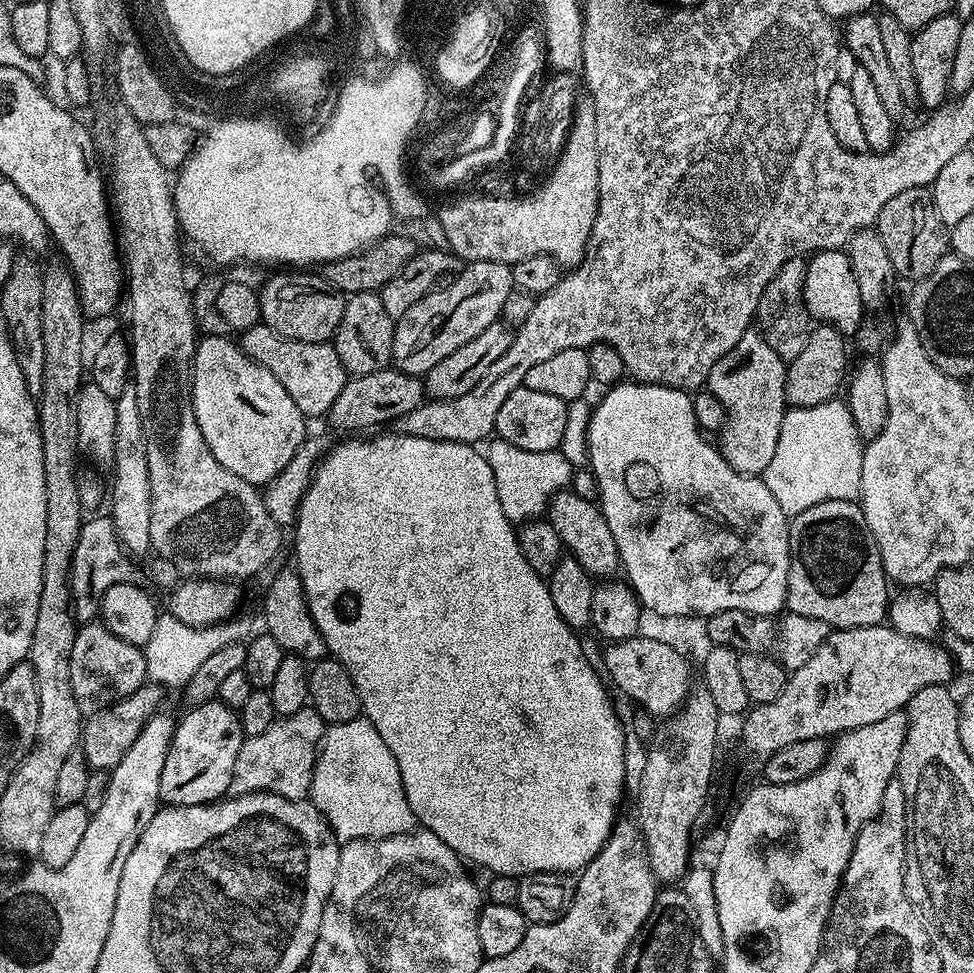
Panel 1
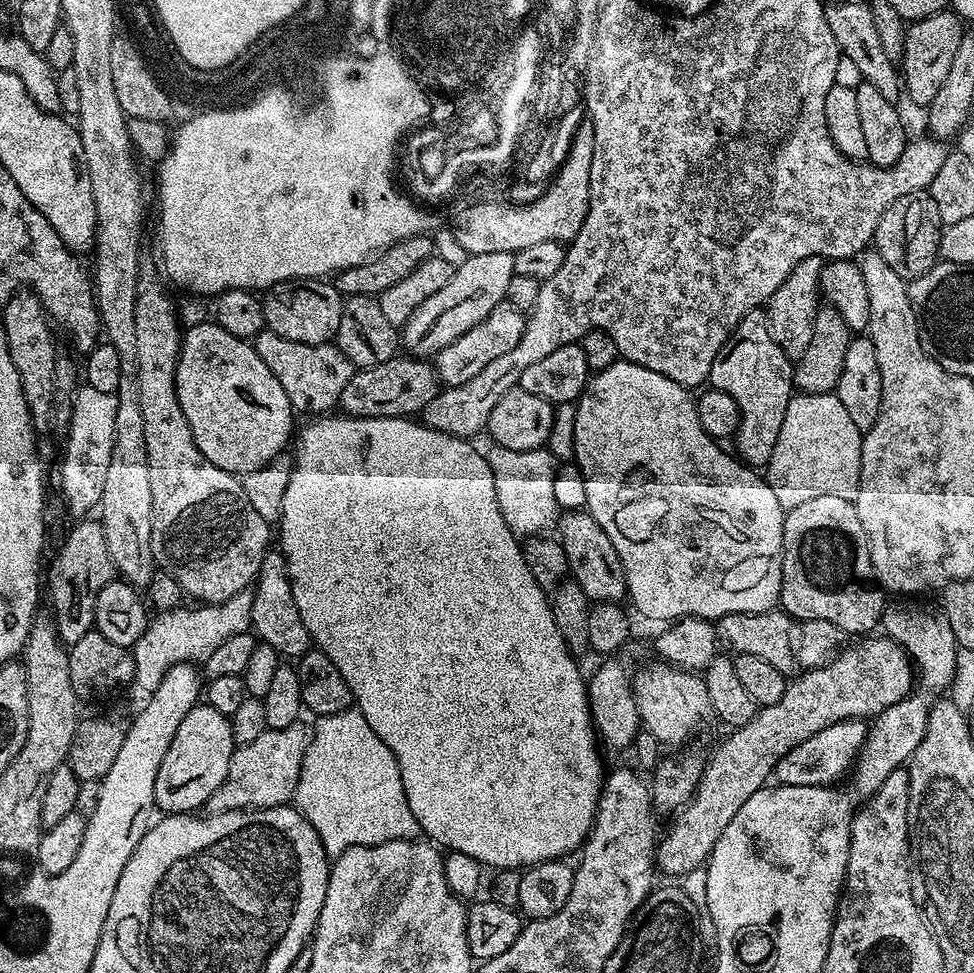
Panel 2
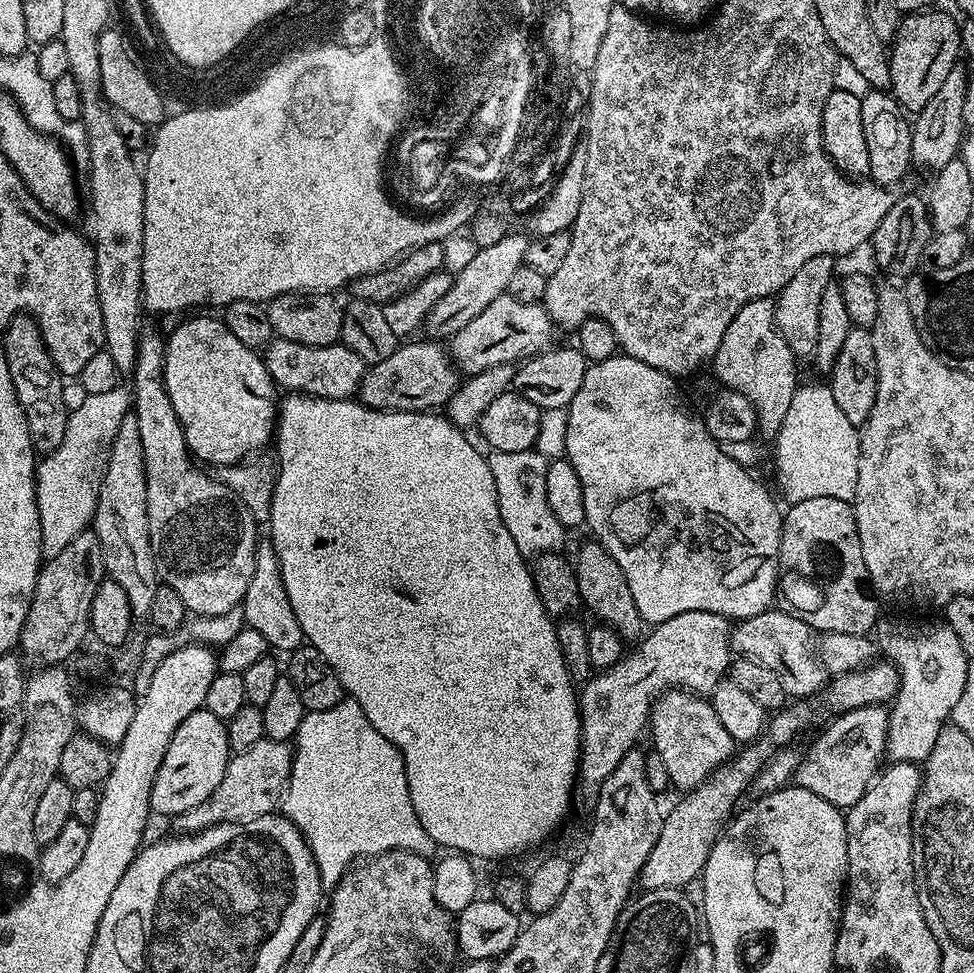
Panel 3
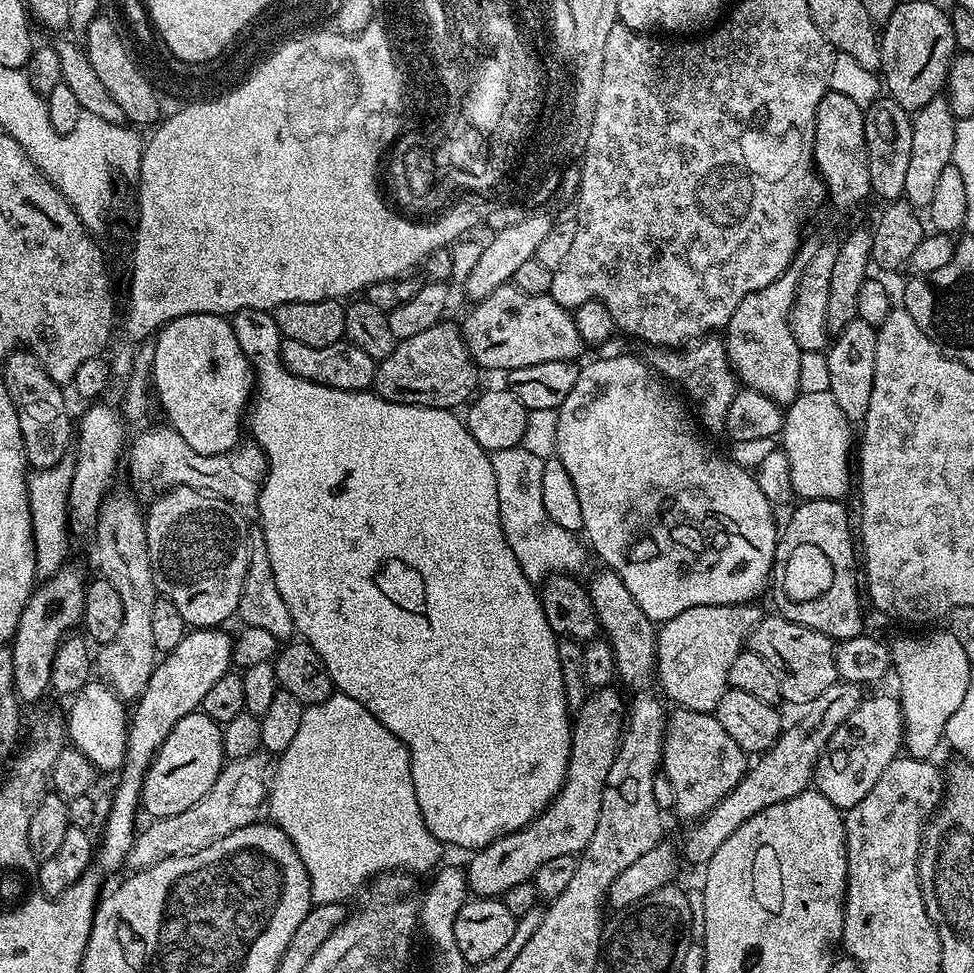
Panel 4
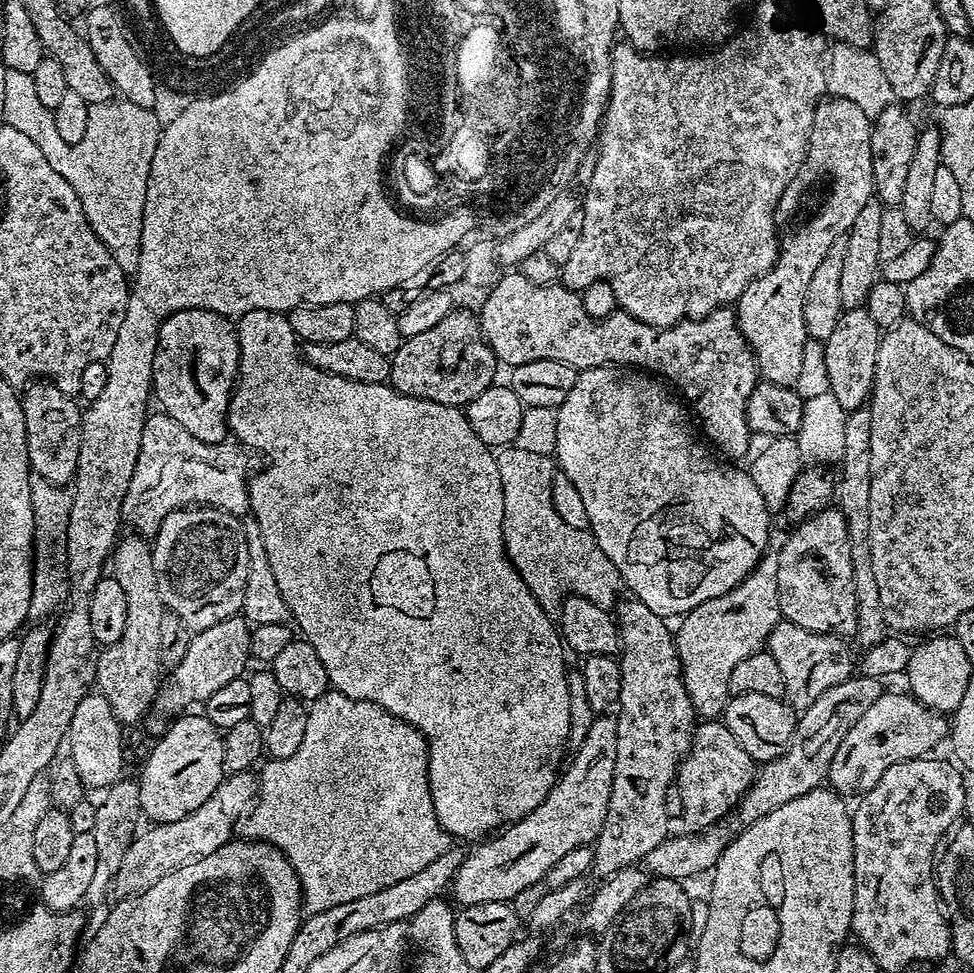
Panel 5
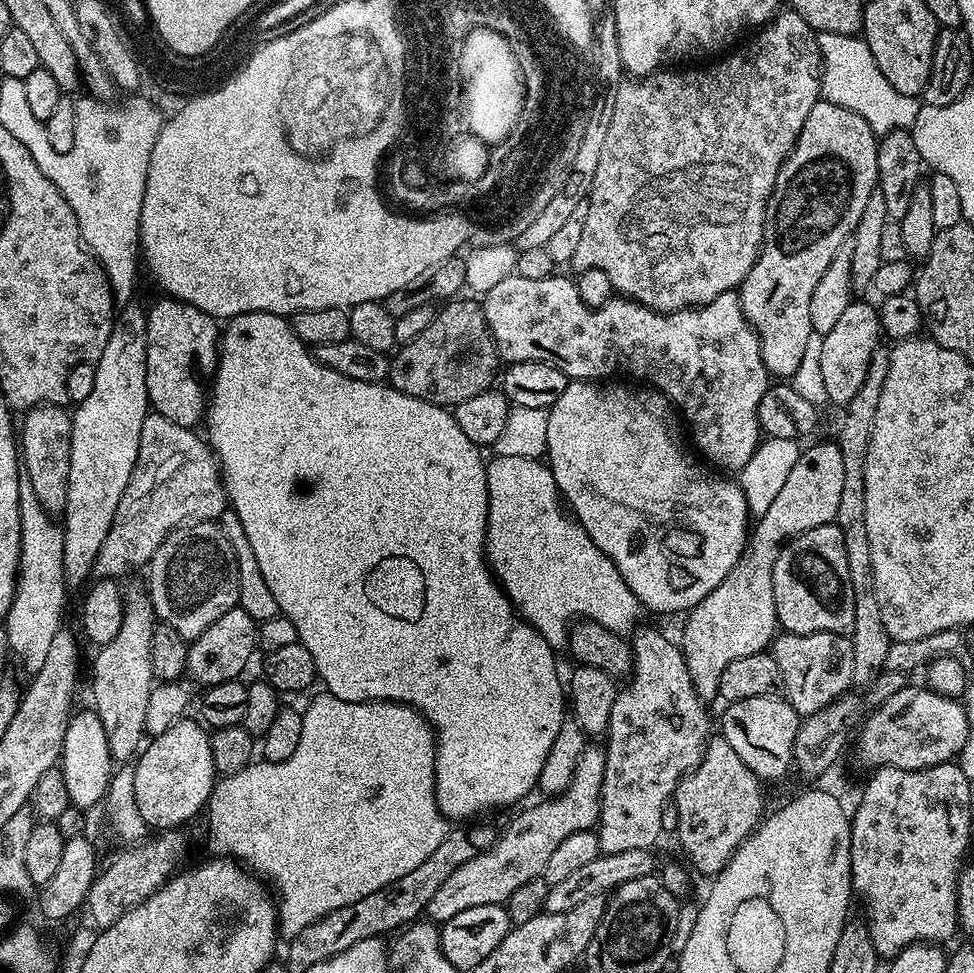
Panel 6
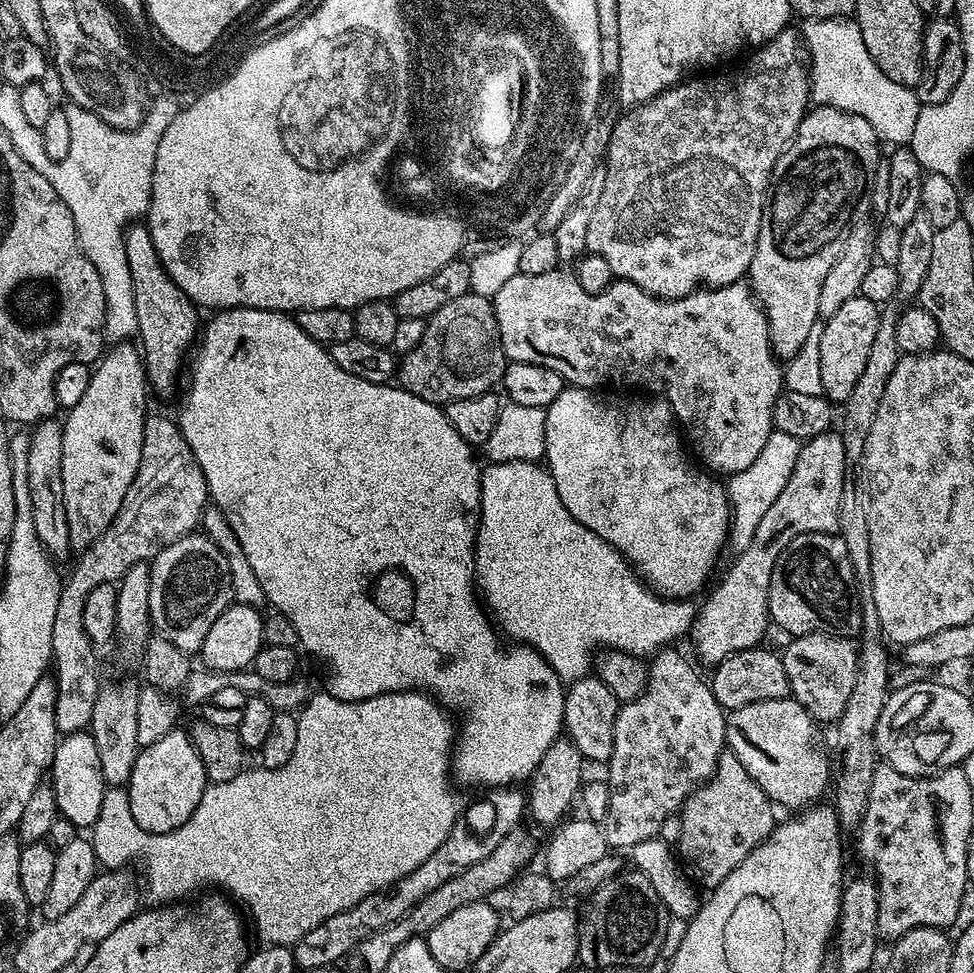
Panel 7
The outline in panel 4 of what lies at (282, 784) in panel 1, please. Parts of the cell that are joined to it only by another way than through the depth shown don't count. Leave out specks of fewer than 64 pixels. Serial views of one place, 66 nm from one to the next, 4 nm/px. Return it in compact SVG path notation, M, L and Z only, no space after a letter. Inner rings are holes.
M257 754L241 760L227 761L221 768L214 786L210 786L210 790L206 790L206 794L202 794L202 798L198 802L194 802L194 806L190 806L190 810L182 810L182 814L153 819L152 825L145 832L143 829L132 841L126 861L127 867L132 867L129 868L132 870L149 868L159 860L165 860L171 856L185 856L187 852L197 852L210 846L210 842L218 842L218 838L226 838L226 834L234 834L234 830L238 830L242 826L257 823L259 816L256 815L265 807L270 787L269 777L267 775L264 777L263 758L265 759L263 755Z

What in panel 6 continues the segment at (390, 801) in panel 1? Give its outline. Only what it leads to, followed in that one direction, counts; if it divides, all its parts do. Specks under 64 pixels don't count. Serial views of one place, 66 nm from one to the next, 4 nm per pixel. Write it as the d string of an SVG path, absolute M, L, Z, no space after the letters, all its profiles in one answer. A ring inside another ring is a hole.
M321 694L321 696L316 696L316 697L314 697L314 698L313 698L313 700L312 700L312 701L310 701L310 702L309 702L309 704L308 704L308 709L306 709L306 710L305 710L305 709L303 709L303 712L302 712L302 738L298 738L298 746L297 746L297 748L295 748L295 749L294 749L294 754L290 754L290 758L286 758L286 759L285 759L285 760L283 760L283 761L282 761L282 762L274 762L274 763L273 763L273 764L271 764L271 762L270 762L270 761L268 761L268 760L266 760L266 759L261 759L261 760L260 760L260 761L259 761L259 762L253 762L253 763L251 763L251 764L248 764L248 765L247 765L247 766L245 766L245 768L243 768L243 770L241 770L241 771L240 771L240 772L239 772L239 773L238 773L238 774L234 774L234 775L233 775L233 776L229 776L229 777L227 777L227 778L220 778L220 779L217 779L217 782L216 782L216 784L215 784L215 785L214 785L214 786L213 786L213 788L212 788L212 796L211 796L211 797L210 797L210 798L209 798L209 799L208 799L208 802L207 802L207 805L206 805L206 817L207 817L207 816L208 816L208 848L209 848L209 850L210 850L210 851L212 851L212 852L209 852L209 853L212 853L212 854L215 854L215 855L216 855L216 856L217 856L217 857L220 857L220 858L228 858L228 857L231 857L231 859L233 859L233 860L235 860L235 861L237 861L237 862L239 862L239 863L241 863L241 864L243 864L243 865L245 865L245 866L247 866L247 867L248 867L248 868L249 868L249 869L251 869L251 871L252 871L252 872L253 872L253 873L255 873L255 875L257 875L257 876L259 876L259 877L261 877L261 878L267 878L267 879L268 879L268 880L269 880L269 881L271 881L271 880L270 880L270 879L272 879L272 880L273 880L273 882L274 882L274 883L276 883L276 888L277 888L277 889L276 889L276 888L275 888L275 891L276 891L276 892L277 892L277 893L278 893L278 900L279 900L279 904L278 904L278 932L279 932L279 935L280 935L280 936L281 936L281 937L284 937L284 938L291 938L291 937L293 937L293 936L297 936L297 935L298 935L298 934L302 934L302 930L306 930L306 926L310 926L310 922L314 922L314 921L315 921L315 920L317 920L317 919L318 919L318 918L322 918L322 917L323 917L323 916L325 916L325 915L326 915L326 914L330 914L330 910L342 910L342 906L350 906L350 905L351 905L351 904L353 904L353 903L354 903L354 902L358 902L358 898L366 898L366 894L374 894L374 893L375 893L375 892L377 892L377 891L378 891L378 890L382 890L382 889L383 889L383 888L389 888L389 886L391 886L391 885L392 885L392 884L393 884L393 883L394 883L394 881L396 881L396 880L397 880L397 879L398 879L398 878L403 878L403 876L405 876L405 875L406 875L406 874L410 874L410 870L415 870L415 869L416 869L416 867L418 867L418 866L422 866L422 862L426 862L426 858L430 858L430 854L434 854L434 850L438 850L438 846L442 846L442 842L443 842L443 841L444 841L444 839L446 839L446 838L447 838L447 837L448 837L448 834L449 834L449 831L450 831L450 824L449 824L449 821L448 821L448 820L447 820L447 819L446 819L446 818L445 818L445 816L443 816L443 815L442 815L442 813L440 813L440 807L439 807L439 806L438 806L438 802L437 802L437 801L436 801L436 734L435 734L435 731L434 731L434 729L433 729L433 727L432 727L432 725L431 725L431 724L429 724L429 723L428 723L428 721L427 721L427 720L425 720L425 719L424 719L424 717L423 717L423 716L421 716L421 715L420 715L420 713L419 713L419 712L417 712L417 711L416 711L416 709L414 709L414 708L411 708L411 707L410 707L410 706L409 706L409 705L408 705L408 704L395 704L395 703L394 703L394 702L390 702L390 701L389 701L389 700L367 700L367 702L366 702L366 703L364 703L364 704L363 704L363 703L362 703L362 702L346 702L346 701L345 701L345 700L343 700L343 699L342 699L342 698L338 698L338 697L337 697L337 696L329 696L329 695L327 695L327 694Z

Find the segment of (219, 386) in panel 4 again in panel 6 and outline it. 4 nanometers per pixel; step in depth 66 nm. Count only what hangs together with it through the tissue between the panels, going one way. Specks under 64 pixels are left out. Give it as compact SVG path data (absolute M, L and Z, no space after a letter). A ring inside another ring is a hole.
M159 298L146 312L146 343L144 346L144 369L146 370L146 390L148 403L155 411L162 413L170 422L178 422L178 426L195 429L196 423L206 416L206 388L200 385L196 376L211 377L216 371L218 345L222 335L217 321L202 310L190 306L181 300Z

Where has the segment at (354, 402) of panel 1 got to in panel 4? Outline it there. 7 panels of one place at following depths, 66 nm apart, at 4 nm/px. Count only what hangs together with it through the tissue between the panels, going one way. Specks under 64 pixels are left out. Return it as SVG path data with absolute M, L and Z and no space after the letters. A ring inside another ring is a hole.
M448 323L435 324L430 330L422 330L422 334L414 334L414 338L399 341L396 349L379 361L374 385L377 396L399 404L449 410L459 409L459 404L467 405L473 399L478 365L466 346L463 331Z

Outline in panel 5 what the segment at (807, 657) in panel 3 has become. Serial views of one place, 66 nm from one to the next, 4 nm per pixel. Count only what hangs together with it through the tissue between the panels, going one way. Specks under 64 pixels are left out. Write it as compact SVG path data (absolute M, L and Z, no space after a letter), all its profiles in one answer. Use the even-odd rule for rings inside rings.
M783 618L777 622L768 636L766 651L774 658L774 662L778 662L778 670L782 670L784 675L784 696L793 709L803 710L813 706L814 702L826 690L830 690L832 686L838 686L843 680L847 680L848 677L853 675L854 662L853 660L851 662L848 648L844 644L847 644L845 637L834 636L831 632L811 632Z

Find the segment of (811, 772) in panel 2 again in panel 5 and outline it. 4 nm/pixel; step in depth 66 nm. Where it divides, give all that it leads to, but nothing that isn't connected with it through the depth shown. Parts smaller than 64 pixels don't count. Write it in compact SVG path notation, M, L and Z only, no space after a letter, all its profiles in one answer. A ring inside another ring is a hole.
M885 691L838 740L826 777L837 795L859 798L871 790L890 766L927 757L935 753L932 751L943 740L945 743L950 732L949 721L941 713L919 704L915 696L901 692Z

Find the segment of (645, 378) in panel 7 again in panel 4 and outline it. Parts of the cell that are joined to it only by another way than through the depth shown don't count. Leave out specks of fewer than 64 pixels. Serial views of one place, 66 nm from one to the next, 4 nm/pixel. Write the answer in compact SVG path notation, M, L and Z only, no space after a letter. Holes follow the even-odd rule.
M509 282L486 299L475 301L471 307L462 323L462 331L472 359L481 369L511 370L551 360L575 361L576 355L586 348L575 315L563 308L551 294L526 294ZM709 334L679 350L656 350L651 354L651 367L665 381L677 380L684 387L683 395L696 403L699 423L705 429L723 429L726 410L730 410L730 402L734 402L734 394L738 391L736 373L732 371L732 363L728 361L728 351L724 349L723 339Z

